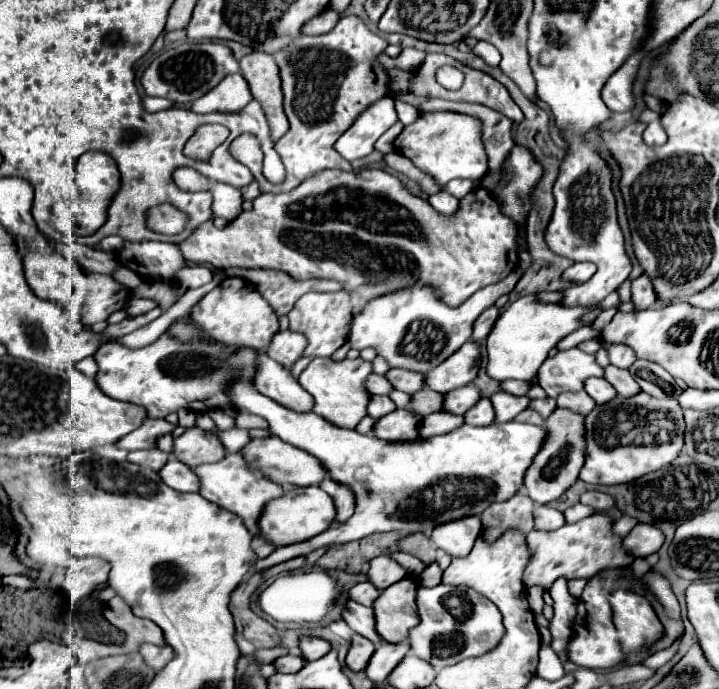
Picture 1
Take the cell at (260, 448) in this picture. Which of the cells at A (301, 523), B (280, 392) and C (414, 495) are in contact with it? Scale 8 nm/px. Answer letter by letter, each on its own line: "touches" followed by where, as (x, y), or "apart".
A: touches (303, 486)
B: apart
C: touches (303, 450)

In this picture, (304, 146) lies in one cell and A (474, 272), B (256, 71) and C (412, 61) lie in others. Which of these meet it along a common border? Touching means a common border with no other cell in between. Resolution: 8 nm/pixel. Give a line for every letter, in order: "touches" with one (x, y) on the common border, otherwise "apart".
A: touches (305, 179)
B: touches (282, 96)
C: touches (380, 63)

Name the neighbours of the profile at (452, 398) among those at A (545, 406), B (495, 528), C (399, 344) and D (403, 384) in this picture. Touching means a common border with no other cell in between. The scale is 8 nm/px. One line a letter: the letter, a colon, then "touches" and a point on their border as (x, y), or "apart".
A: apart
B: apart
C: apart
D: apart

